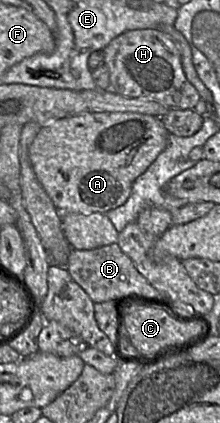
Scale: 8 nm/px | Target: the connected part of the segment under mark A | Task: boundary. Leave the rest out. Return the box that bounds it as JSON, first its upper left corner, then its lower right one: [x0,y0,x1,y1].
[29,113,170,213]

